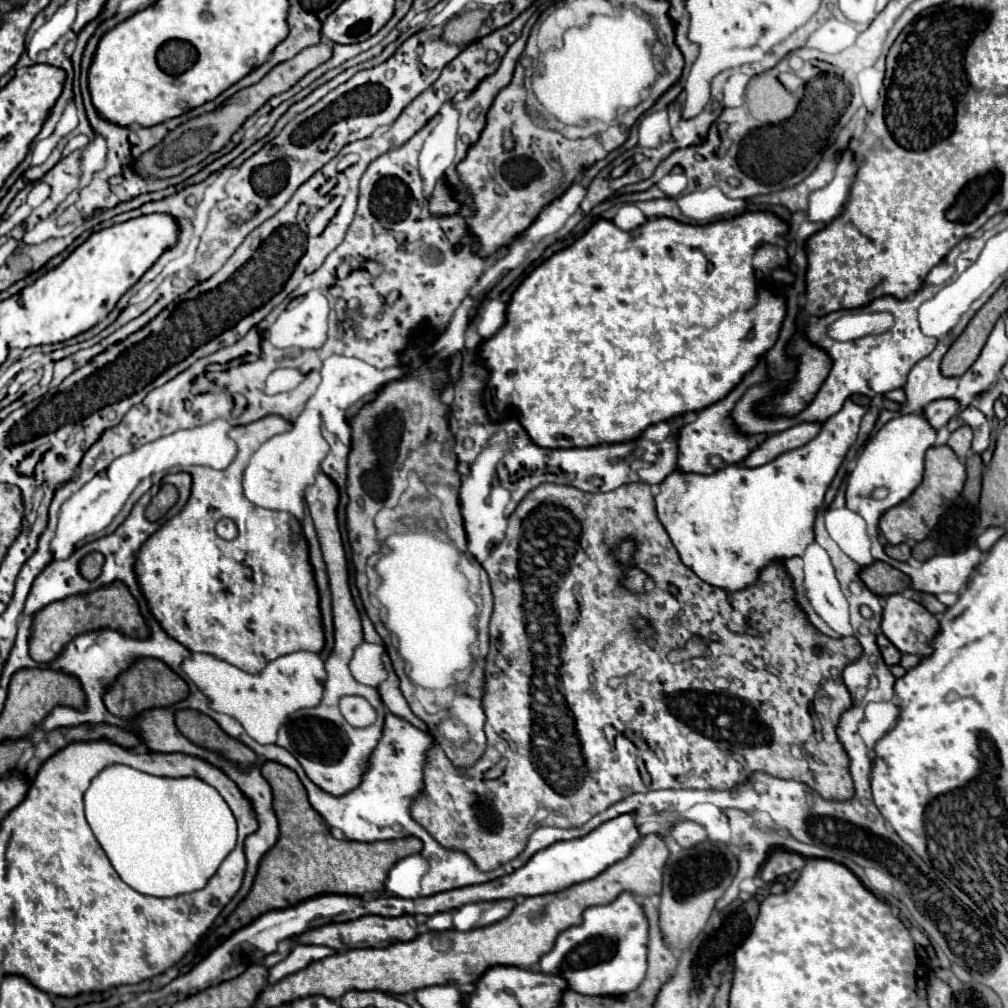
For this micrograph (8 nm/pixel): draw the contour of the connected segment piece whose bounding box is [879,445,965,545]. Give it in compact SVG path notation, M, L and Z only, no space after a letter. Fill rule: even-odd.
M941 445L941 447L931 447L925 455L925 477L923 483L915 489L915 493L903 501L897 507L891 507L879 523L881 533L885 535L885 539L891 545L897 543L913 543L913 541L923 541L929 531L935 527L937 519L941 517L941 513L957 499L957 495L961 493L965 483L965 465L957 459L955 451L949 445Z

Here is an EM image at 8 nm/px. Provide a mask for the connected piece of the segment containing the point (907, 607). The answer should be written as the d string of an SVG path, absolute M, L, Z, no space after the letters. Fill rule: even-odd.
M895 593L885 599L881 631L901 653L925 657L933 651L931 641L939 631L939 623L921 603Z

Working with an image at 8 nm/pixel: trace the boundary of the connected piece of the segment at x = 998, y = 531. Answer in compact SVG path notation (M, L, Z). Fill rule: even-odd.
M987 527L977 539L975 539L975 545L981 549L981 553L985 555L995 543L997 543L997 539L1001 537L1005 533L1005 527Z

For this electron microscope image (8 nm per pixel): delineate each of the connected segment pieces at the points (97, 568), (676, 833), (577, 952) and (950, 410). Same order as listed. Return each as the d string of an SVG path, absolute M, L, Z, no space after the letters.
M89 553L87 557L83 557L81 565L79 565L79 573L87 579L87 581L93 581L99 577L101 573L101 567L103 567L103 555L101 553Z
M681 821L681 823L677 823L677 825L673 827L671 837L673 837L683 849L691 849L691 847L703 843L703 841L707 839L707 833L705 833L705 829L703 829L699 823L695 823L695 821Z
M623 891L615 901L601 907L589 907L583 921L565 929L551 953L543 955L539 967L543 973L557 973L569 981L569 987L581 995L621 997L637 989L647 971L647 935L649 921L643 905L633 893Z
M939 399L939 401L933 401L931 405L927 405L923 409L923 415L927 417L929 425L933 429L941 429L947 425L947 421L959 413L959 405L957 401L953 399Z

